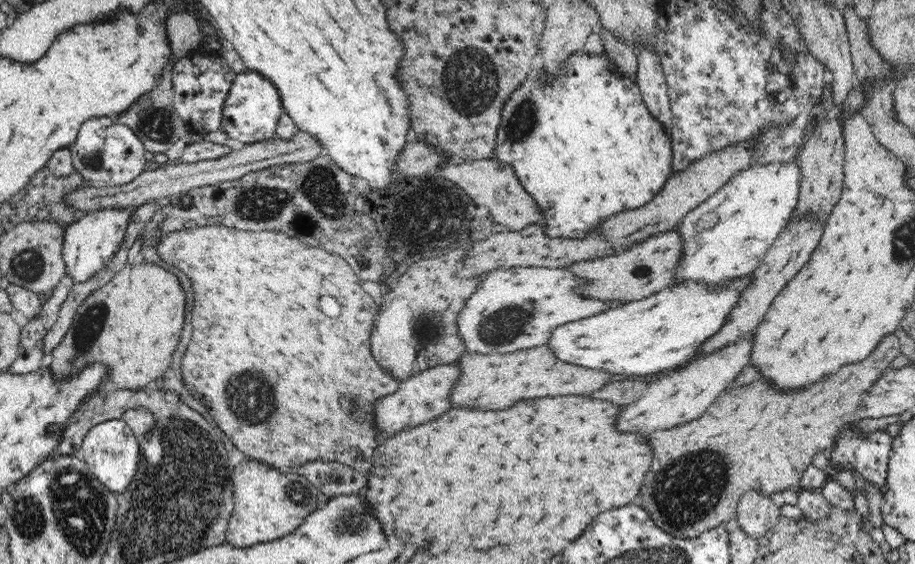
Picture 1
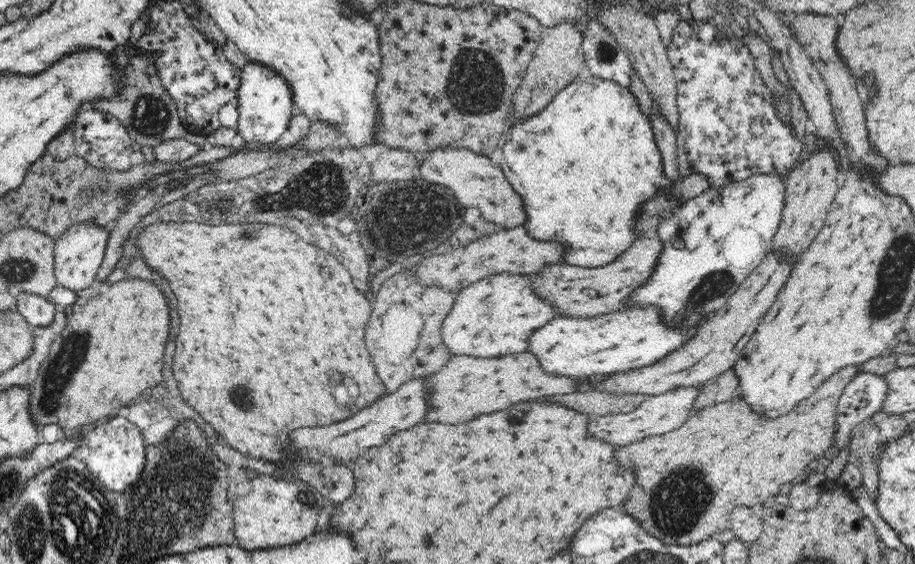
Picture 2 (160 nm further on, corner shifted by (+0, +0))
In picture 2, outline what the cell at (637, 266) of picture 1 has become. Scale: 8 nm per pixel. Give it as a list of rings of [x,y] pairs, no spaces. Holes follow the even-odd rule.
[[[657,225],[644,230],[625,253],[603,267],[586,268],[566,263],[544,266],[542,272],[534,273],[530,278],[530,284],[534,286],[532,290],[548,300],[562,316],[570,318],[590,318],[624,309],[628,296],[642,286],[654,270],[656,258],[662,250],[657,230]]]

